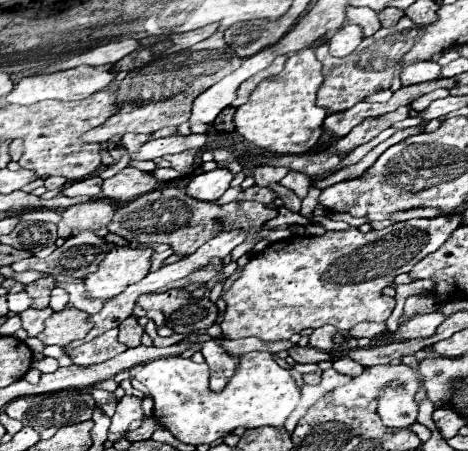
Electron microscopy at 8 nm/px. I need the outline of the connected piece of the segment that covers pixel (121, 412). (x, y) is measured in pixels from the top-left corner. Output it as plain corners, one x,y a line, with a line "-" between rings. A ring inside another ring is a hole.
125,395
119,403
117,403
117,411
111,419
111,433
125,433
127,427
135,421
135,419
143,419
143,409
141,409
141,397
133,397
133,395

